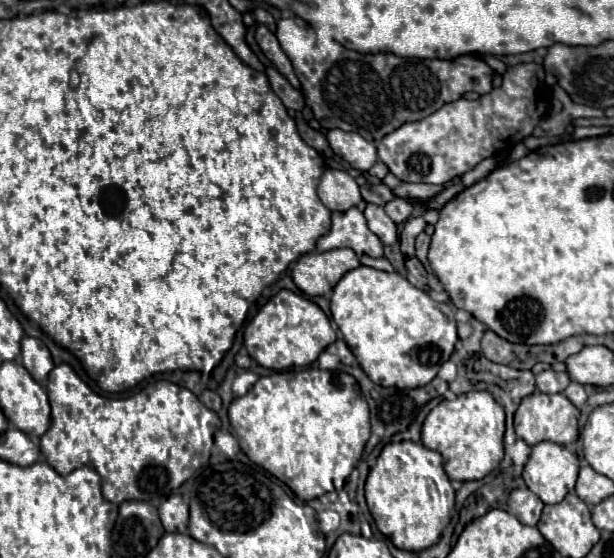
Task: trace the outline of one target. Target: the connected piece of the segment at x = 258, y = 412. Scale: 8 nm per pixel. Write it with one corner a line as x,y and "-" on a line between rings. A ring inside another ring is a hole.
318,367
260,377
244,397
232,401
228,417
232,433
250,461
286,483
300,501
316,499
328,491
342,491
348,475
362,457
358,453
364,451
370,437
368,403
364,401
356,379
344,371
322,371

